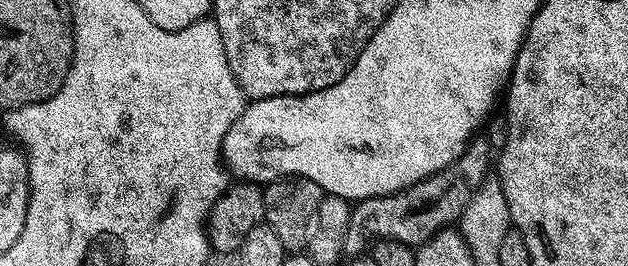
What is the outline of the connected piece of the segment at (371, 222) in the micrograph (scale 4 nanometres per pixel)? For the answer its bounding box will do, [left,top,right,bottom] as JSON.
[349,137,491,245]

